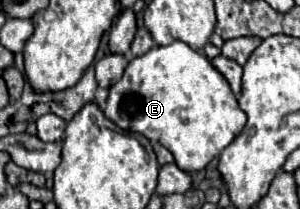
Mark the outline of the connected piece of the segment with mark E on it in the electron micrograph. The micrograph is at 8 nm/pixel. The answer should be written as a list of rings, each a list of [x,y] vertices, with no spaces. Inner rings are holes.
[[[173,41],[165,47],[153,47],[149,53],[129,61],[123,77],[109,89],[105,117],[123,131],[145,135],[147,139],[167,147],[173,153],[177,167],[187,173],[205,169],[211,159],[217,157],[243,131],[247,121],[227,79],[213,67],[213,63],[205,55],[193,51],[183,41]]]

